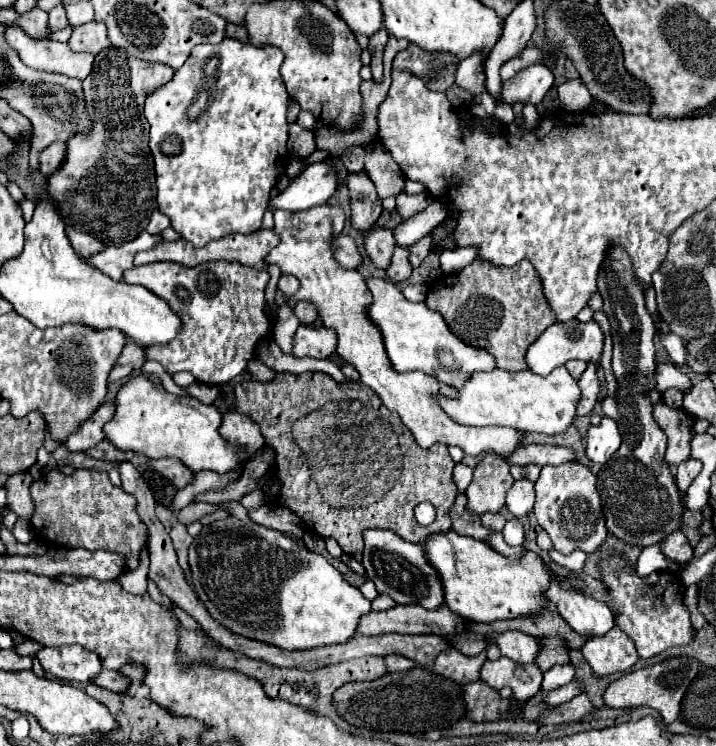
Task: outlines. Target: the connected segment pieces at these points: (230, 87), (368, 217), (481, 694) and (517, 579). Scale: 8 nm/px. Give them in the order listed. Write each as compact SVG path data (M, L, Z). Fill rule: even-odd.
M225 38L221 44L215 44L215 46L213 44L197 46L193 50L191 58L175 72L173 80L167 82L163 88L157 88L155 92L151 92L151 96L147 96L147 100L145 100L145 118L151 126L149 148L151 148L151 154L153 154L153 160L155 160L159 210L169 216L171 228L195 246L205 246L207 242L213 242L213 240L219 240L223 236L237 234L237 232L253 234L263 224L263 214L265 214L267 204L269 204L269 192L277 184L277 180L283 176L285 166L289 162L289 152L287 152L287 146L285 146L287 144L287 130L289 130L289 124L287 124L287 118L285 118L289 96L285 92L285 84L283 84L283 78L279 74L281 64L283 64L283 52L275 46L253 46L253 44L243 44L243 42ZM201 94L207 94L207 104L197 106L197 114L195 114L195 102L201 98Z
M355 176L349 180L349 206L353 228L367 232L381 214L381 200L375 184L367 176Z
M477 680L465 686L465 700L467 700L467 718L481 722L481 720L503 720L511 712L511 704L515 702L513 696L507 700L499 700L499 692Z
M455 530L427 536L423 552L443 580L445 606L463 618L473 622L495 622L537 614L547 606L545 590L551 584L551 574L545 570L543 558L535 552L527 550L519 562L511 562L489 544L469 536L459 536Z

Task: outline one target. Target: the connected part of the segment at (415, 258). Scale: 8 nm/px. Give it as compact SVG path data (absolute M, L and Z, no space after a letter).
M425 236L423 240L411 244L409 248L409 260L411 260L411 266L419 266L423 262L423 258L429 254L431 250L431 236Z

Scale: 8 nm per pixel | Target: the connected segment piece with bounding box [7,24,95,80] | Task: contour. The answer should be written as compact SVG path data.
M9 24L7 42L19 52L21 60L37 70L59 72L85 80L93 68L93 54L77 54L61 42L35 40L27 36L19 26Z

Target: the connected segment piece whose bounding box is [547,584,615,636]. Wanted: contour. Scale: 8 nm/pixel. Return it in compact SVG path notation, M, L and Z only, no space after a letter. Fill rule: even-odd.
M553 584L547 590L547 598L563 616L563 620L567 620L569 626L581 634L603 636L615 626L613 612L605 602L593 596L571 592L571 588L559 588L559 584Z

